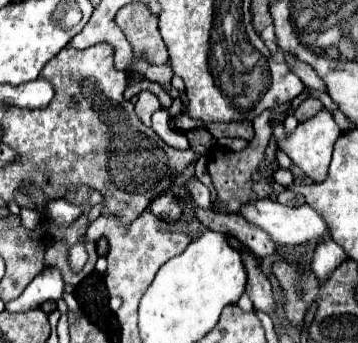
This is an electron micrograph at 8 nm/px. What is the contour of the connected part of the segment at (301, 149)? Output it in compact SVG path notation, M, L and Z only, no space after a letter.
M321 109L315 117L299 123L295 127L293 133L287 133L285 131L285 125L283 121L271 121L271 131L273 131L273 137L275 137L275 143L277 143L277 149L283 151L305 175L309 175L313 181L321 183L327 179L329 175L329 161L331 161L331 151L333 151L333 145L335 141L339 139L341 135L341 129L339 125L335 123L333 115L329 109Z

